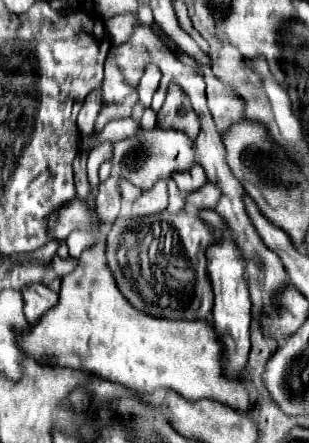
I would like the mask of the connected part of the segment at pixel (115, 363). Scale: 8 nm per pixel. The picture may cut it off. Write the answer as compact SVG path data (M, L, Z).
M98 222L100 240L98 244L84 252L78 260L78 268L62 278L62 290L60 290L60 302L48 310L42 320L30 328L26 335L16 337L16 345L22 346L22 350L38 358L40 362L68 366L74 370L88 370L98 378L122 384L126 388L132 388L136 392L150 394L154 390L174 390L186 400L218 400L230 408L236 408L240 412L252 412L254 402L248 390L248 370L242 370L242 382L234 382L234 378L226 378L222 374L222 342L218 342L218 334L214 332L214 326L210 326L206 320L168 320L168 318L154 318L140 310L134 310L126 298L118 292L114 286L114 278L110 276L110 270L104 262L104 236L102 236L102 224Z

